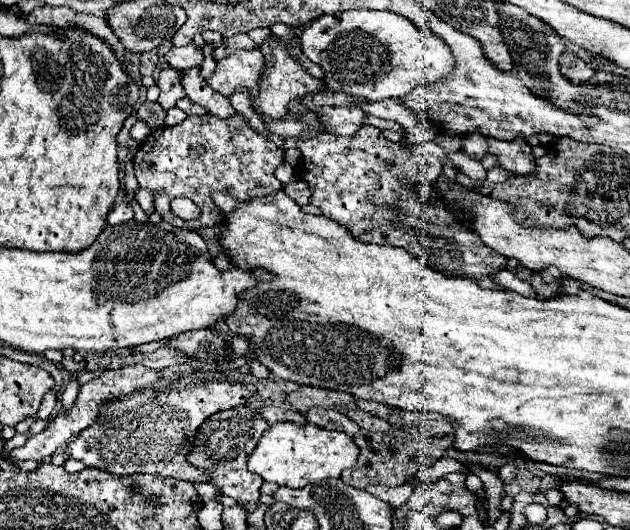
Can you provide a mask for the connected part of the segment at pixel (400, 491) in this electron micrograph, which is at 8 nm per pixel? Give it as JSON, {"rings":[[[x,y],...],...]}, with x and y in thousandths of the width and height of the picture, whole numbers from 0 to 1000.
{"rings":[[[586,913],[579,925],[592,936],[598,936],[598,940],[617,947],[624,958],[633,958],[646,947],[646,936],[656,928],[656,917],[652,913],[637,913],[630,921],[614,921],[614,917],[608,921],[605,913]]]}

